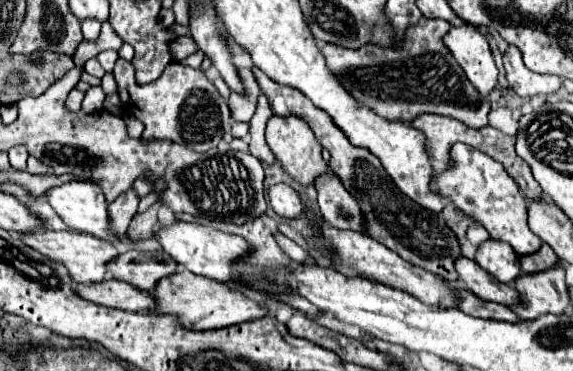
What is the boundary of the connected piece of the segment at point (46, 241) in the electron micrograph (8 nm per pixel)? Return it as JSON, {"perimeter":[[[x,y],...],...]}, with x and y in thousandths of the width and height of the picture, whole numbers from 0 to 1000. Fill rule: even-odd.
{"perimeter":[[[58,625],[58,631],[40,631],[37,636],[44,658],[51,658],[58,674],[79,685],[82,695],[89,701],[99,701],[106,706],[124,749],[138,765],[162,765],[162,760],[180,760],[187,755],[187,728],[183,717],[201,701],[201,690],[208,690],[208,674],[194,658],[194,652],[183,652],[176,642],[166,642],[159,631],[138,631],[138,625]]]}

